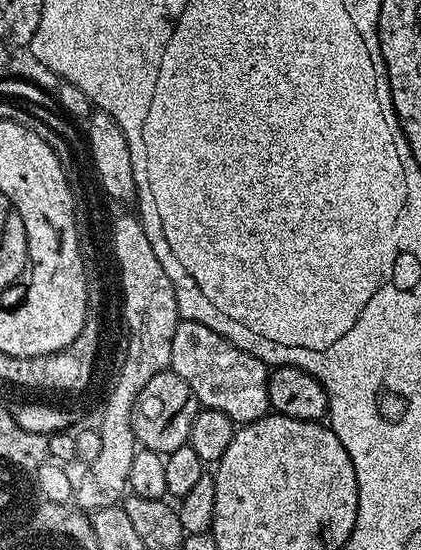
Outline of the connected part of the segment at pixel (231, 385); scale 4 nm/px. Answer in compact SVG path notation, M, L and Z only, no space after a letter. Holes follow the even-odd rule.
M178 321L177 331L171 344L169 365L172 373L179 375L189 385L191 392L195 392L197 401L202 407L223 412L229 418L233 415L233 412L229 410L229 406L233 406L233 404L229 404L229 402L239 400L237 398L239 396L239 388L249 386L247 380L249 380L251 374L259 376L261 388L269 388L269 370L266 363L255 357L254 354L249 353L248 349L241 347L240 350L235 343L228 342L224 333L212 330L211 336L201 334L201 330L193 330L193 334L189 334L191 344L187 346L187 321ZM187 356L193 358L193 360L185 362L191 370L189 370L189 374L183 375L183 372L179 372L181 364L176 364L177 358L187 358Z

